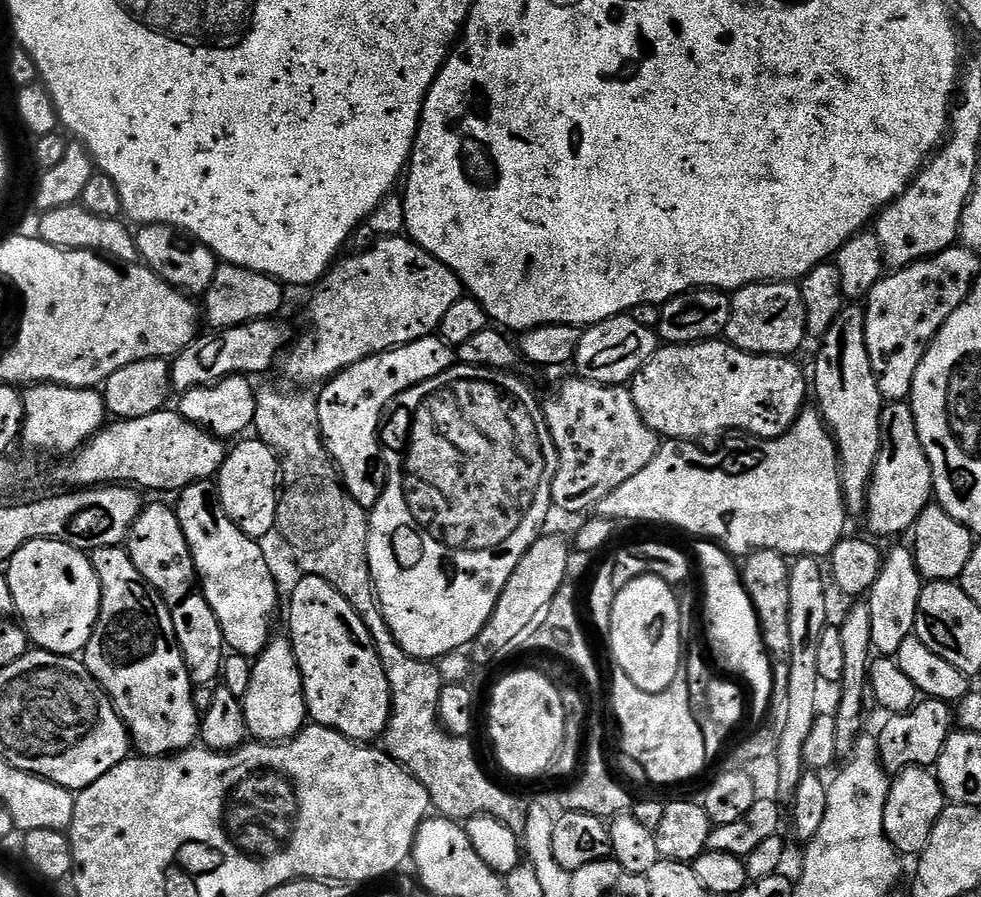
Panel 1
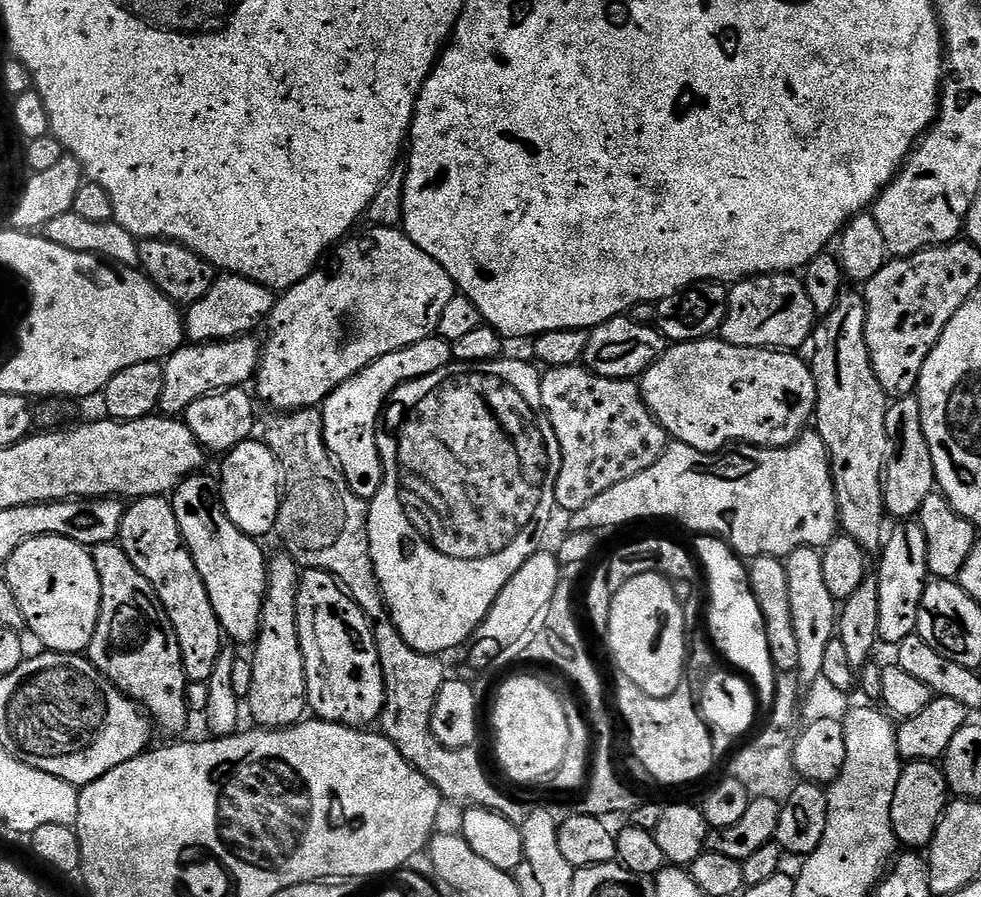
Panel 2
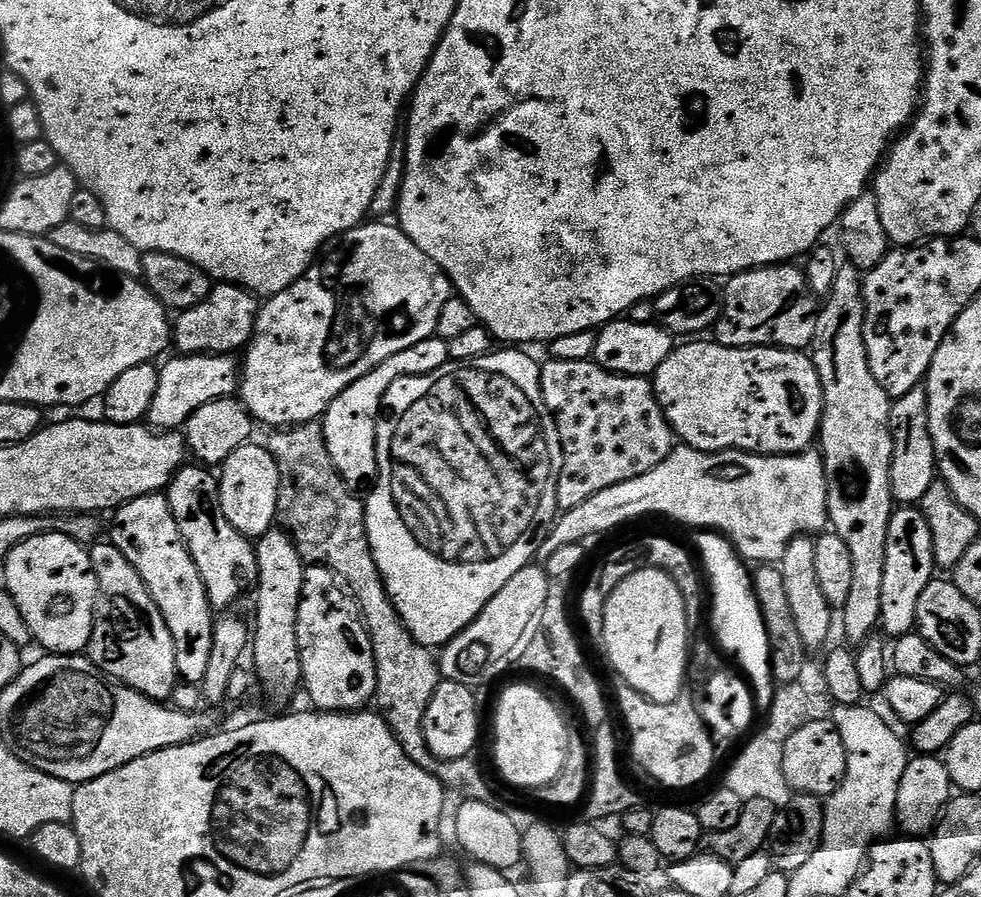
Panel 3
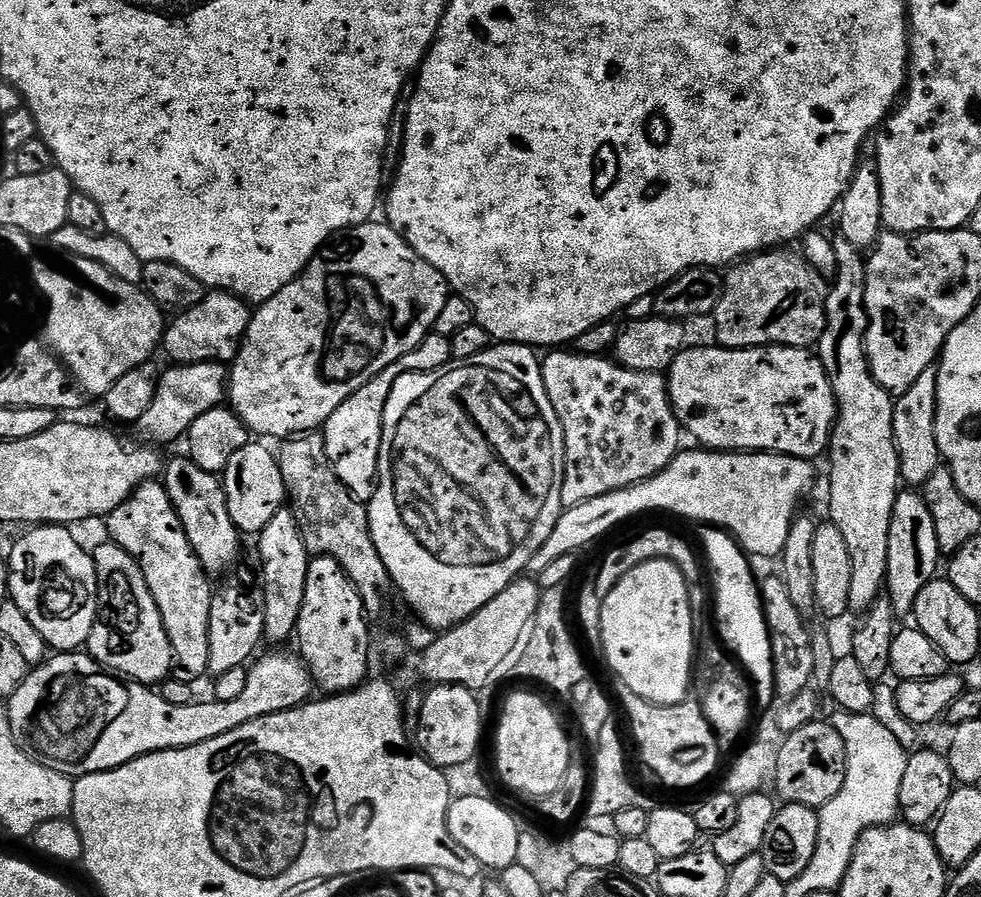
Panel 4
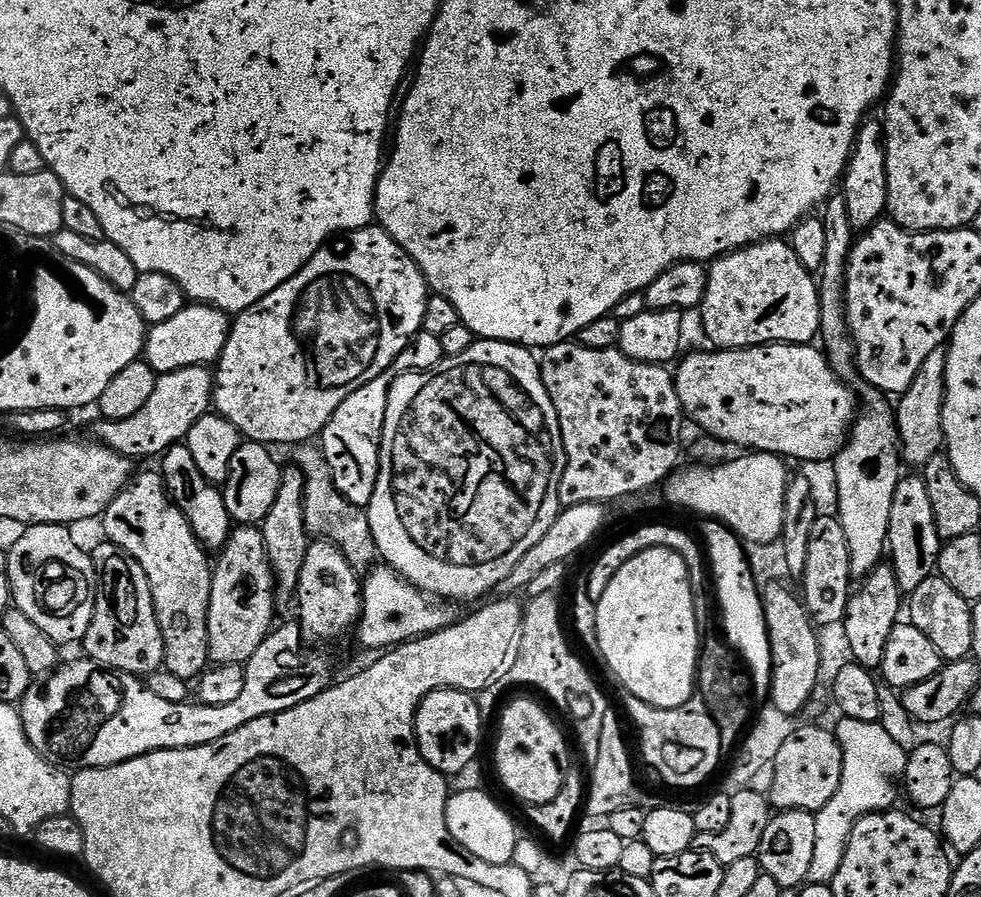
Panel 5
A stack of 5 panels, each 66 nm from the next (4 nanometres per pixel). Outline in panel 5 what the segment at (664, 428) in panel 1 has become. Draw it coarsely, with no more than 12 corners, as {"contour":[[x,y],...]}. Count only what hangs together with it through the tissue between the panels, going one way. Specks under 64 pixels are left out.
{"contour":[[819,347],[681,359],[684,415],[743,450],[835,461],[858,416]]}

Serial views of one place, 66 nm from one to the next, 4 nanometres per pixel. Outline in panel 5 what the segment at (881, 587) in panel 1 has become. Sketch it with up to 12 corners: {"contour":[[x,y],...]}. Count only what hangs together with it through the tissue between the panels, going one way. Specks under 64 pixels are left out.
{"contour":[[920,474],[890,506],[887,547],[905,594],[937,575],[941,547]]}

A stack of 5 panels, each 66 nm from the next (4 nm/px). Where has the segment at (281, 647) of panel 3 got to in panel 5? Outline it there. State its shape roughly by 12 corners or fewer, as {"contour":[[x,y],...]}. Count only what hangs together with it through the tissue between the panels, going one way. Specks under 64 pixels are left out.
{"contour":[[280,474],[262,525],[277,605],[296,600],[310,537],[304,476]]}

